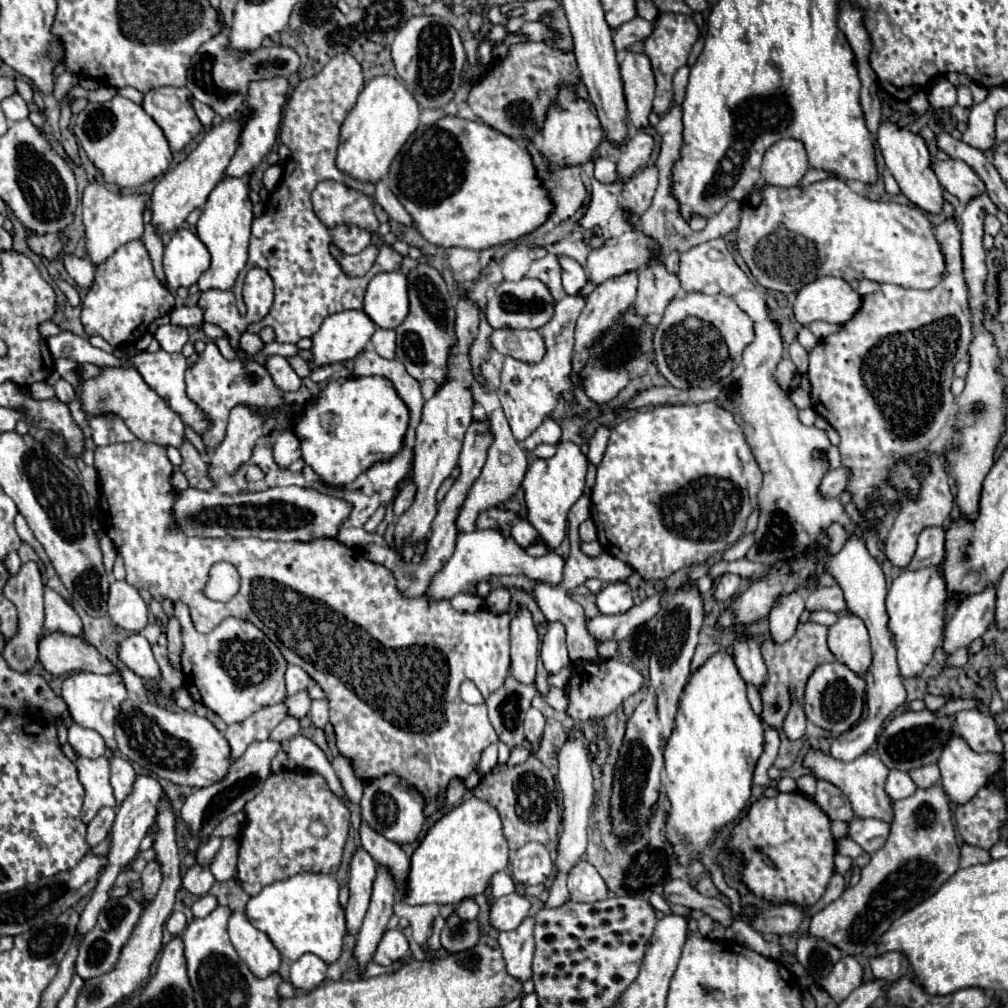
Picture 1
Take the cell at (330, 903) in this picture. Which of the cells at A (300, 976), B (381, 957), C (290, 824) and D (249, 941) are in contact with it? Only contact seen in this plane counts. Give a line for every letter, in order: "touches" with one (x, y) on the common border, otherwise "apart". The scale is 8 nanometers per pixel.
A: touches (310, 953)
B: apart
C: touches (291, 877)
D: touches (265, 934)

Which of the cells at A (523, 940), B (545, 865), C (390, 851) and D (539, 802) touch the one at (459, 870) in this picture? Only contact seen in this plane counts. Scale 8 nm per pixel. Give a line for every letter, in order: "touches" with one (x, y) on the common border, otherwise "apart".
A: apart
B: touches (509, 861)
C: touches (406, 877)
D: touches (498, 815)

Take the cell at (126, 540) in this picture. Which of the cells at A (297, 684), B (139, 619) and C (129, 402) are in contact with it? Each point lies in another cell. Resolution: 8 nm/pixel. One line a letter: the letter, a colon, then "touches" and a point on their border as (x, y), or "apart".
A: touches (304, 671)
B: touches (131, 585)
C: touches (150, 442)

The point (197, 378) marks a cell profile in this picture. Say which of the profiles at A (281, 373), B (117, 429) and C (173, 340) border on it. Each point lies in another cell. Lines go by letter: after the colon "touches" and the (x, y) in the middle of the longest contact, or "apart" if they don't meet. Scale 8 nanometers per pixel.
A: touches (272, 379)
B: apart
C: apart

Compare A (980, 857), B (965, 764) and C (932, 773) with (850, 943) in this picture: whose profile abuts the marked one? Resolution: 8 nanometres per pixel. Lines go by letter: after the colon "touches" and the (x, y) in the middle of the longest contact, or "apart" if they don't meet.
A: touches (959, 855)
B: touches (946, 792)
C: touches (928, 787)

